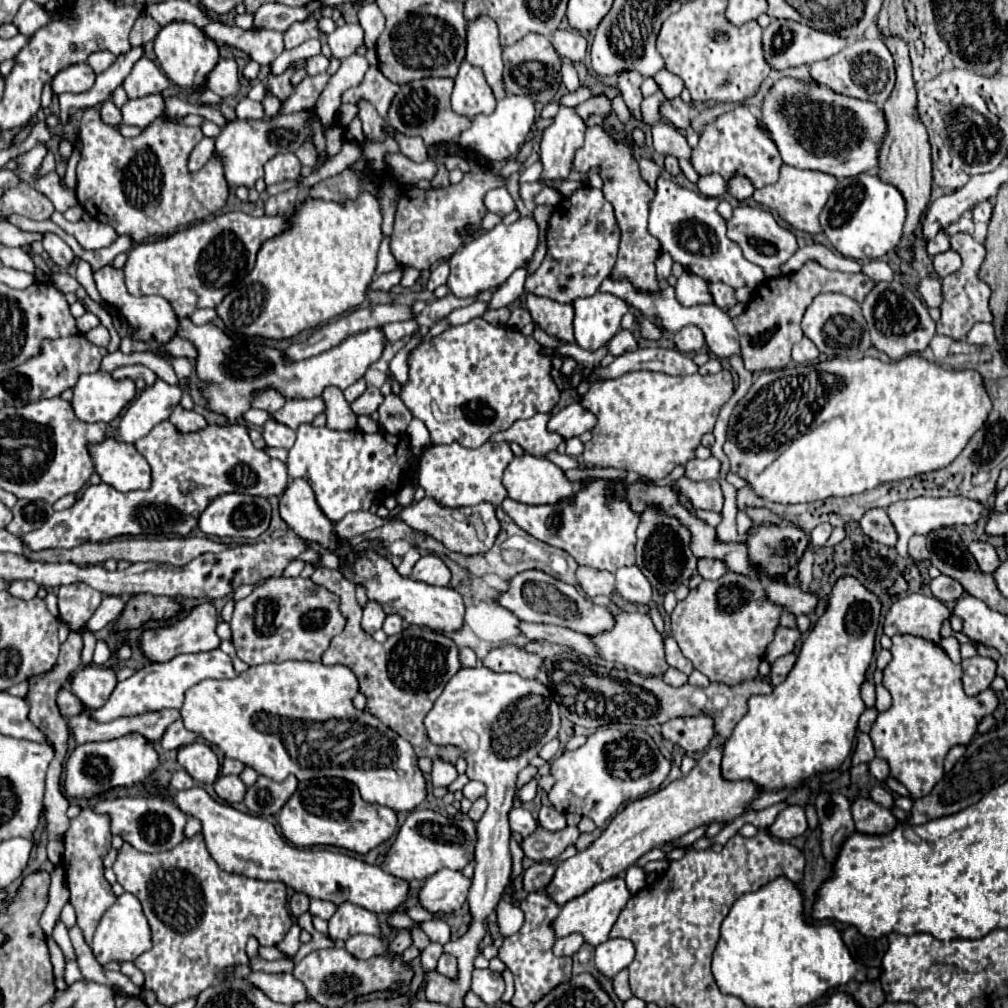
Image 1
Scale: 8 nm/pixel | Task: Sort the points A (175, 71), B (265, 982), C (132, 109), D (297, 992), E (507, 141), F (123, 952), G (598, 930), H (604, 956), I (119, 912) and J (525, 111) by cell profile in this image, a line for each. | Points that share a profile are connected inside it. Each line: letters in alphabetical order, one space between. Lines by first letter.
A
B D
C
E J
F I
G
H

